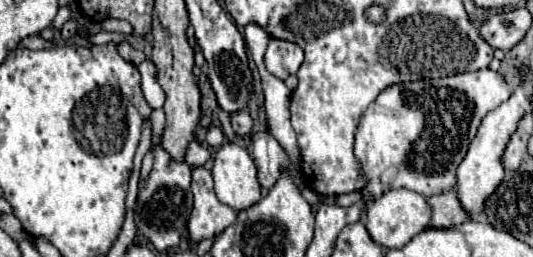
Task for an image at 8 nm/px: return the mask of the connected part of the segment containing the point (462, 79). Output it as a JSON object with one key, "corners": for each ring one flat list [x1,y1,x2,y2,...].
{"corners":[[480,69,474,73,458,73,444,79,420,79,420,81,406,81,386,87,364,111,358,127,356,127,356,141,354,141,354,157,366,177,362,189,340,195,336,203,340,207,350,207,362,199,380,197,386,189,410,189,424,197,432,197,438,193,446,193,456,187,456,169,462,163,470,141,476,135,476,129,482,117,496,109,500,103,510,97,510,85,504,81,502,75,490,69]]}

